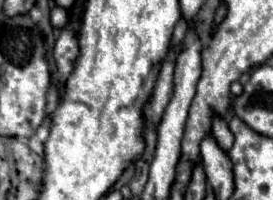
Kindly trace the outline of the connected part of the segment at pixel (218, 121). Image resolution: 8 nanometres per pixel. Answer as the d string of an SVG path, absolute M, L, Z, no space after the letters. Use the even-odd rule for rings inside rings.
M214 117L214 123L212 123L212 135L216 139L216 143L220 145L222 151L228 151L232 147L232 141L234 141L234 135L230 133L226 121L222 117Z

